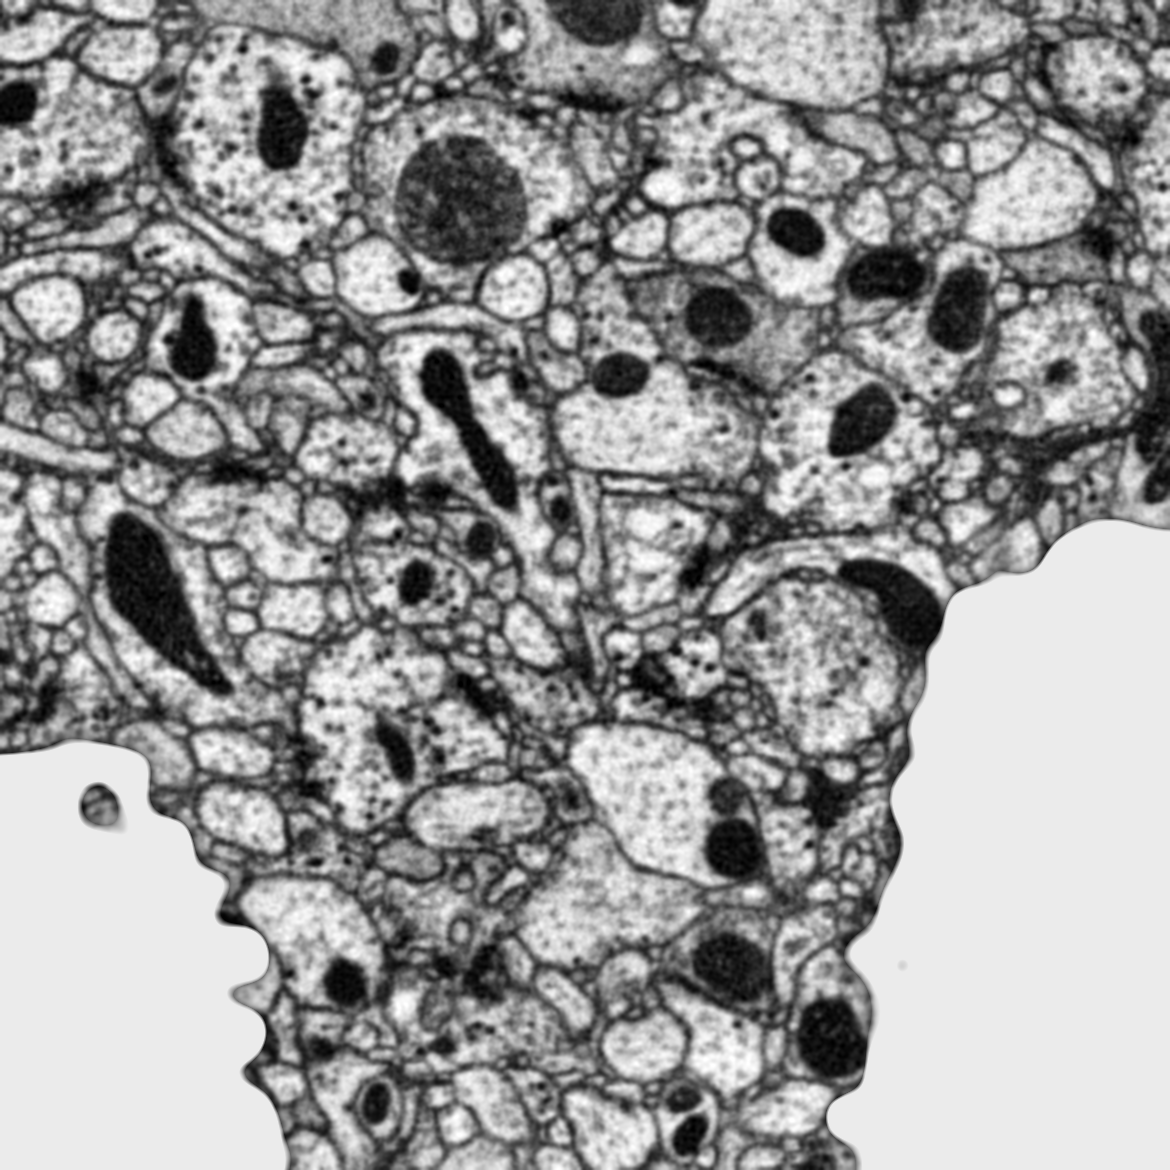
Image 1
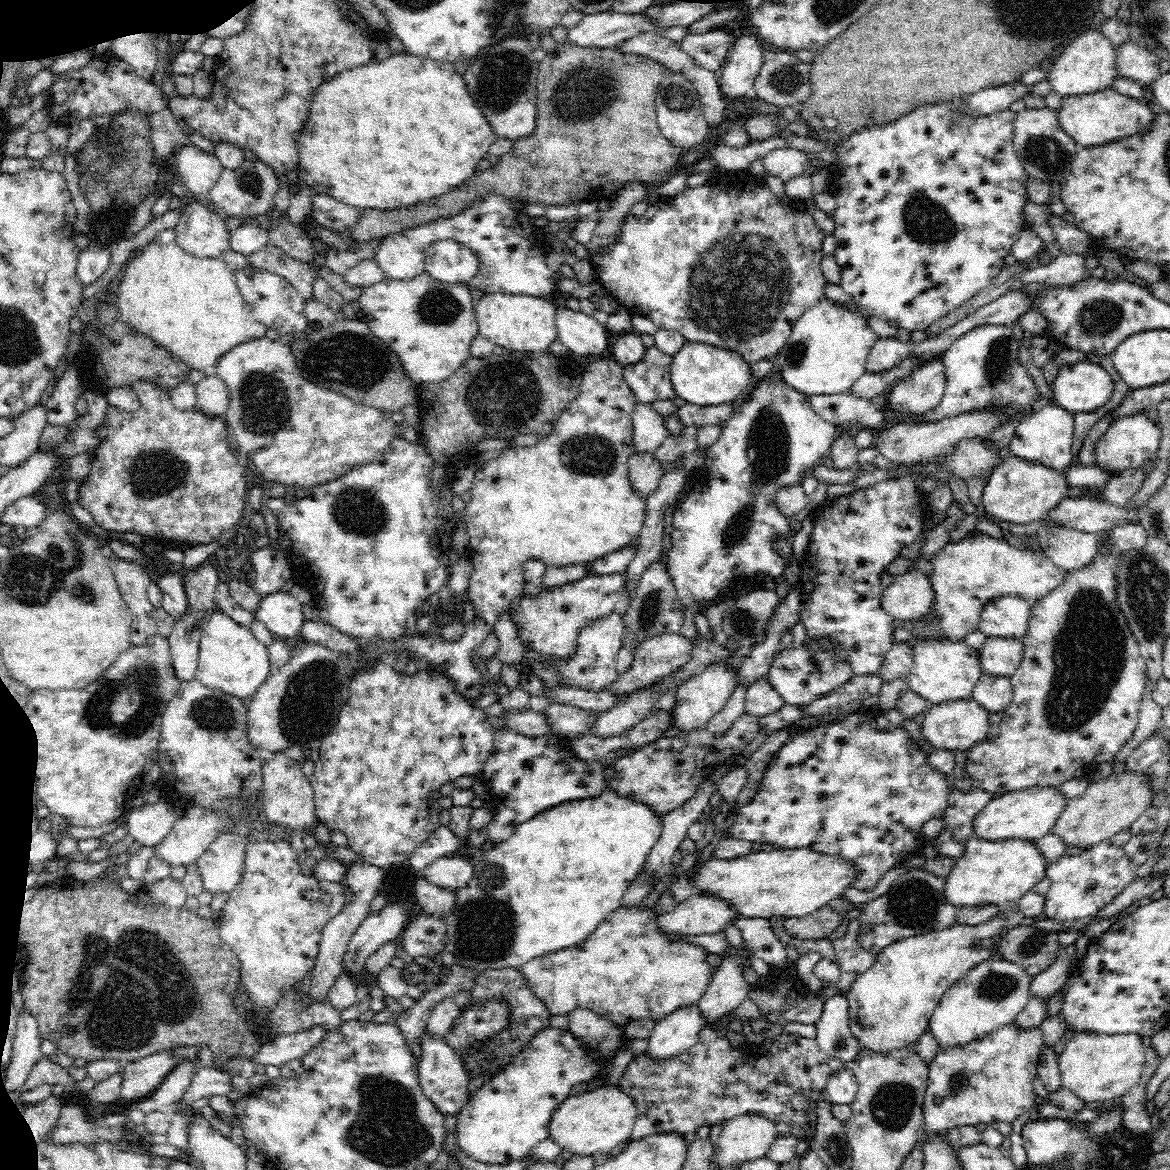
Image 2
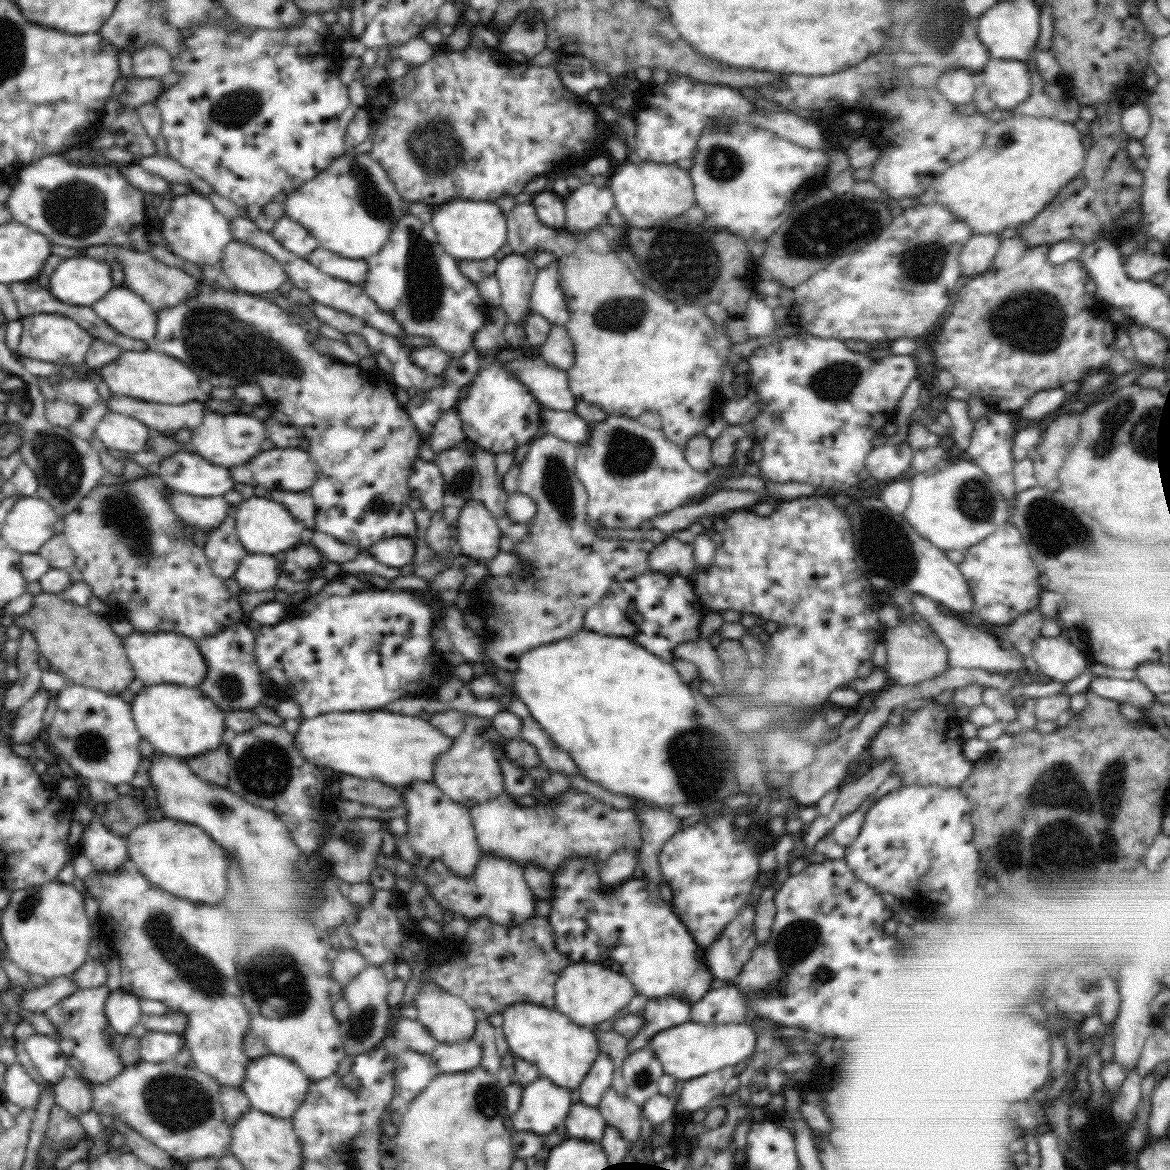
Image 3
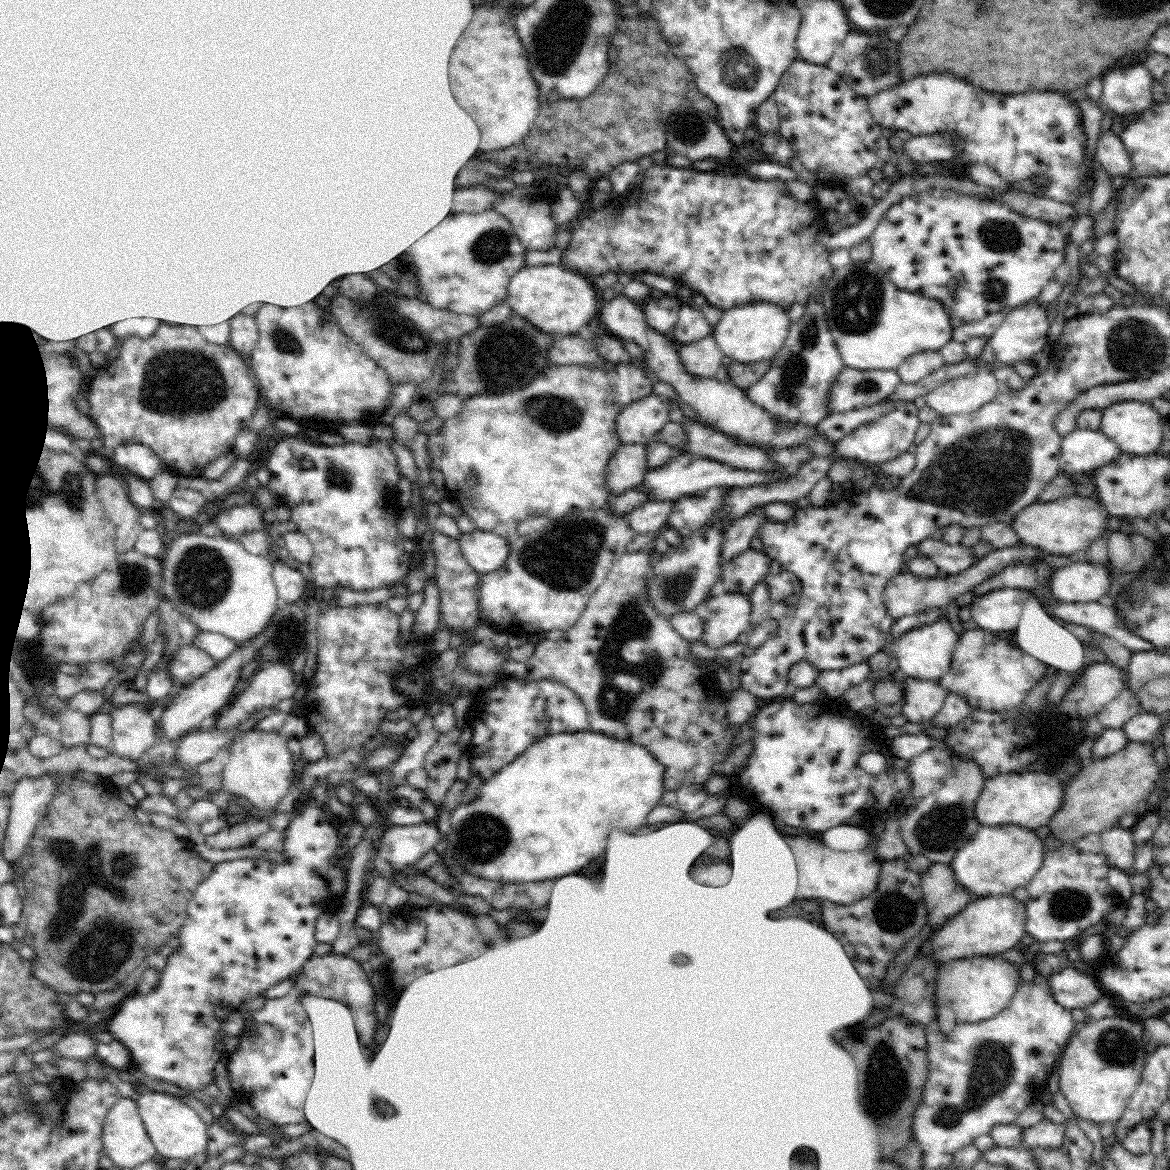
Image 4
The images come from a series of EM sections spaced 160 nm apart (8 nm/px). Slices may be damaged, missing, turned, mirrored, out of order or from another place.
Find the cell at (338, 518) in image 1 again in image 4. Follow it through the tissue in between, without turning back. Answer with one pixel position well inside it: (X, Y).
(905, 595)

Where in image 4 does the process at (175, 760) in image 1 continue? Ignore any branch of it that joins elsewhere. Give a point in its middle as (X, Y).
(1101, 793)

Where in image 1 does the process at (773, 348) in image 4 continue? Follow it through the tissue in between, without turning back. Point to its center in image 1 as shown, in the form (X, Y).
(515, 289)

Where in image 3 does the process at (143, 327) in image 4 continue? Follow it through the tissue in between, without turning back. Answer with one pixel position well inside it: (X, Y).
(1148, 304)

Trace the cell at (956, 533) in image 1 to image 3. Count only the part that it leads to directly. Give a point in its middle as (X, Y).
(888, 463)

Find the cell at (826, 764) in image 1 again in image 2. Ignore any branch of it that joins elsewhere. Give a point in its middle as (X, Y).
(362, 878)

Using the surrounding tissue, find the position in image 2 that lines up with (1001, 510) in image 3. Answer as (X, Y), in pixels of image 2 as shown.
(192, 659)

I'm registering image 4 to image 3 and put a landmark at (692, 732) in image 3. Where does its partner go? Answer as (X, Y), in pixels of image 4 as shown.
(483, 828)

